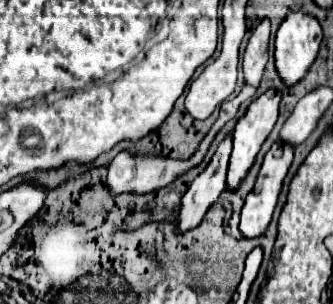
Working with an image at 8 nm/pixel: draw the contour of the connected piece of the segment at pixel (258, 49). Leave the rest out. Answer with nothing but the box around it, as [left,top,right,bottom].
[242,19,270,87]

